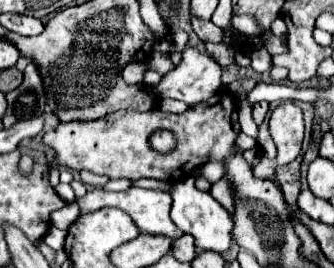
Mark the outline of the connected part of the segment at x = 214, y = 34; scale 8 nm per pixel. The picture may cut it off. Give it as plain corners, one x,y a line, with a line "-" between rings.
191,17
191,25
193,25
193,31
199,35
201,41
211,41
211,43
219,43
221,41
223,29
219,29
211,21
203,21
203,19
197,19
197,17

